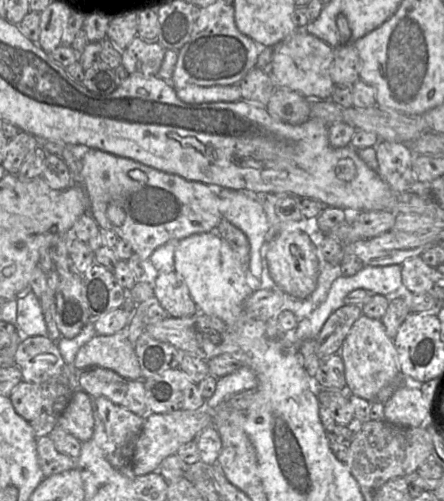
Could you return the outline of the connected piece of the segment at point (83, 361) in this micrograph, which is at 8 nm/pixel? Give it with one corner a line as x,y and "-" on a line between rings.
127,326
122,332
110,336
95,335
91,340
84,344
78,351
74,369
78,374
94,368
109,369
129,380
142,380
141,368
135,353
134,346
127,338

